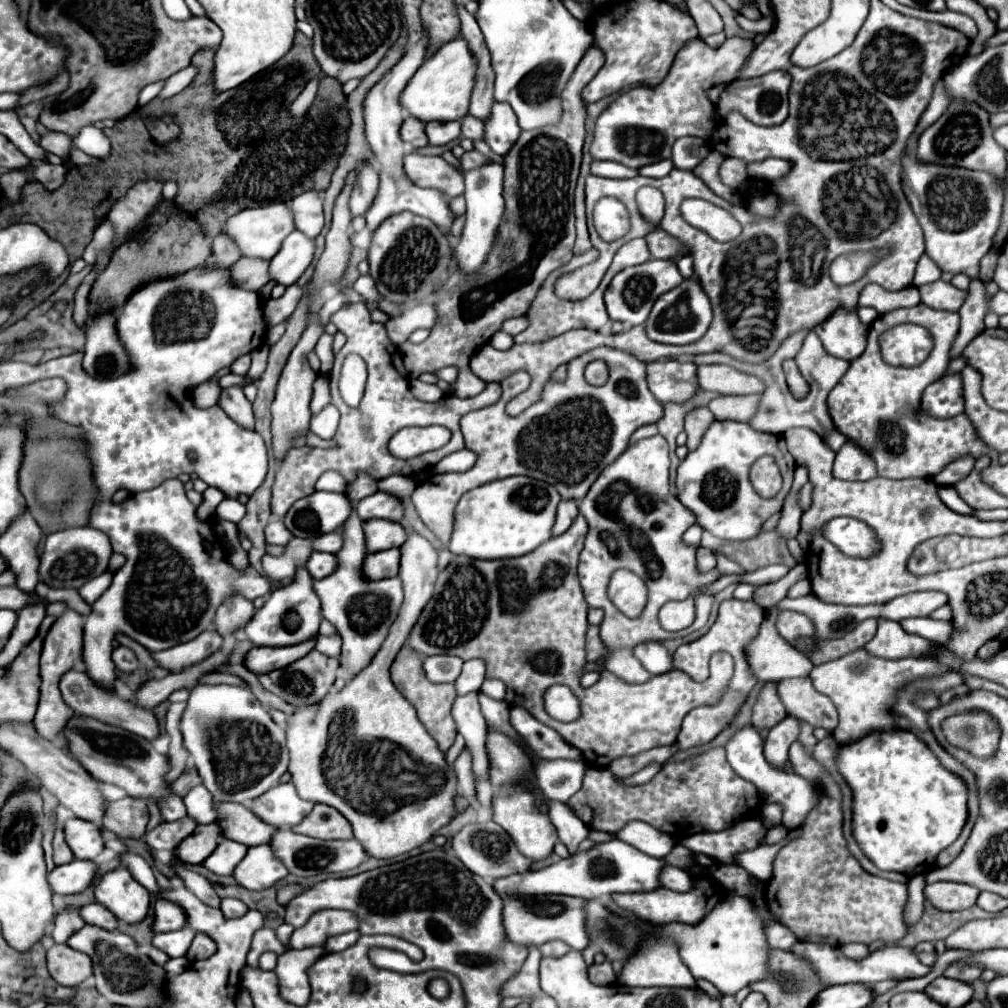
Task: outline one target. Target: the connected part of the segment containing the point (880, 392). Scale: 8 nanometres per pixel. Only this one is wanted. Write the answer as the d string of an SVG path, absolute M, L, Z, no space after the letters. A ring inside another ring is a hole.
M925 305L895 309L877 317L869 325L867 349L861 357L849 361L849 371L831 389L827 397L827 409L835 423L835 429L843 433L849 441L863 447L877 465L877 475L885 479L909 479L909 477L935 477L945 465L955 459L971 455L979 459L987 455L997 461L999 451L985 445L975 425L963 413L951 419L937 419L921 411L921 395L927 385L941 379L949 367L949 351L959 333L959 313L935 311ZM899 323L917 323L933 333L935 347L931 355L917 367L893 367L883 363L879 353L879 335Z

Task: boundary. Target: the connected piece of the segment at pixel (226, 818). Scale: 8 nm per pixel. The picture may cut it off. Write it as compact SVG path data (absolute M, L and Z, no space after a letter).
M215 803L217 821L221 823L223 837L245 843L249 847L269 843L269 837L277 831L277 827L261 821L253 811L245 805L237 803Z

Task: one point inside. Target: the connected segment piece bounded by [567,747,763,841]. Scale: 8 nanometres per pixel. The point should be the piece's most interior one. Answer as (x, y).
(702, 793)

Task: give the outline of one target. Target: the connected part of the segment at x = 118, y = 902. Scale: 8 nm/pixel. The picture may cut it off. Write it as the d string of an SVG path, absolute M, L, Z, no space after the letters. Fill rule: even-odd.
M119 867L105 873L95 883L95 899L105 905L119 921L139 923L145 919L149 909L149 891L139 885L129 869Z

